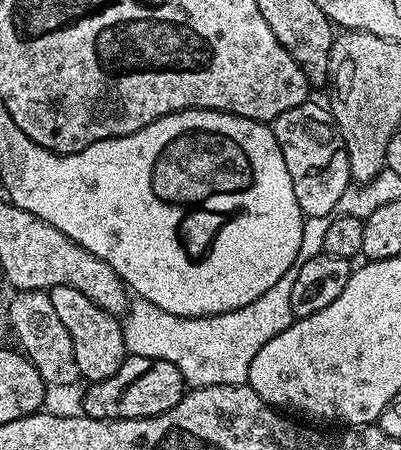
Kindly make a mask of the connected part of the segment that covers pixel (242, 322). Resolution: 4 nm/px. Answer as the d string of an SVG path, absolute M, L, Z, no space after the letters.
M327 215L306 217L295 264L288 268L275 286L261 294L255 302L248 303L239 310L213 316L177 316L167 314L165 310L146 300L134 299L122 319L126 351L130 355L171 362L193 388L246 383L255 354L275 334L282 333L293 324L295 317L291 310L292 287L295 286L302 264L324 253L323 241L331 220L332 217Z

